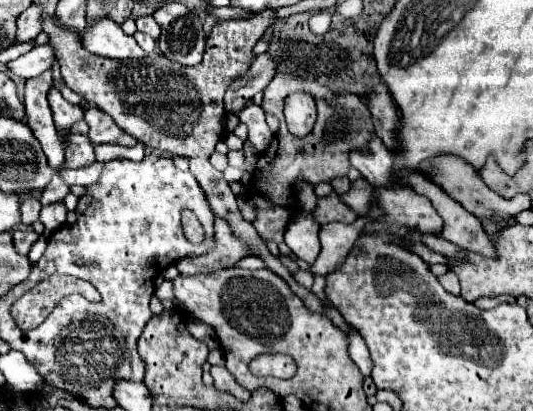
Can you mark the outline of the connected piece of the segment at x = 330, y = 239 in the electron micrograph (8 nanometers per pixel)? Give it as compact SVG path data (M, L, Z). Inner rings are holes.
M371 217L357 219L351 225L345 223L327 223L319 231L321 239L321 253L311 265L311 273L315 275L327 275L337 267L337 263L345 261L347 251L351 251L357 235L363 231L365 225L371 223Z

